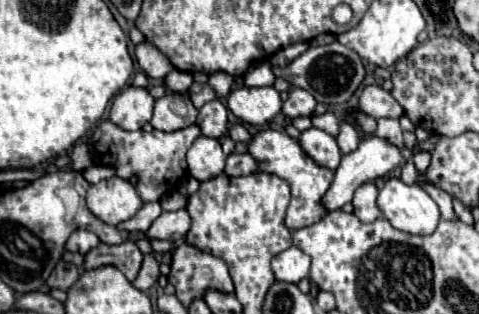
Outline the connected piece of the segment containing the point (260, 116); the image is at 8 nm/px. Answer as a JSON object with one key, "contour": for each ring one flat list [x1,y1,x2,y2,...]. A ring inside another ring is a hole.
{"contour":[[238,86,228,96,228,108,242,122,248,122,252,126,262,126,280,112,282,100,272,86,268,88]]}

